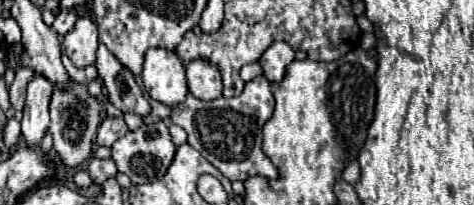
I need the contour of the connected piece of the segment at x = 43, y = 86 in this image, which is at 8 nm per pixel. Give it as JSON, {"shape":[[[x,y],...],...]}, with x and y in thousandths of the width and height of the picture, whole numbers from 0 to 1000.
{"shape":[[[72,361],[72,380],[59,400],[59,439],[55,439],[59,478],[46,576],[46,663],[68,722],[80,722],[89,654],[105,605],[101,507],[105,507],[110,429],[114,429],[110,400],[101,380],[89,380],[89,361]]]}

